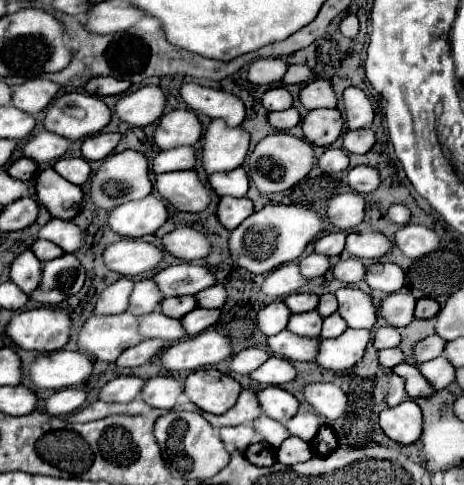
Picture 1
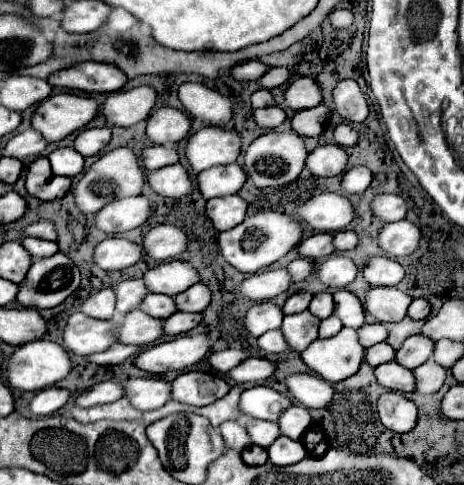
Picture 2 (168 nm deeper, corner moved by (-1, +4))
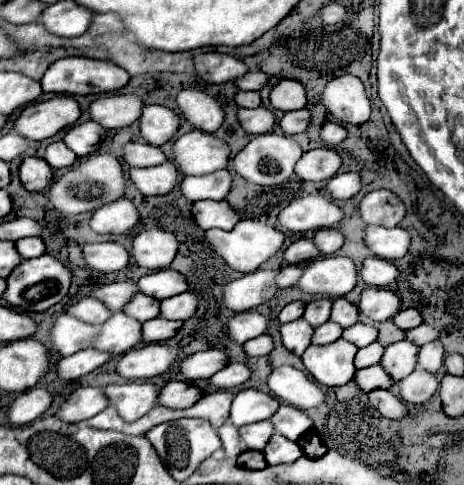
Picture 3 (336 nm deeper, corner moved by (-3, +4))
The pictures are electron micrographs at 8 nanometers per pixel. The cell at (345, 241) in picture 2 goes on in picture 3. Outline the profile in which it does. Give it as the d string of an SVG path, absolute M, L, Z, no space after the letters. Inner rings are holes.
M325 228L325 230L315 232L313 242L321 250L321 254L335 254L343 246L345 236L333 228Z

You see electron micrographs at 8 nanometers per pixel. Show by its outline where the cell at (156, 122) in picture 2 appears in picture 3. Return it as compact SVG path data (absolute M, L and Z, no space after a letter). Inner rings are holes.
M151 104L151 106L145 106L143 108L143 114L139 118L139 130L141 130L141 138L147 142L147 144L153 144L153 146L161 146L165 144L167 140L171 140L179 128L179 116L165 108L165 106L157 106L157 104Z

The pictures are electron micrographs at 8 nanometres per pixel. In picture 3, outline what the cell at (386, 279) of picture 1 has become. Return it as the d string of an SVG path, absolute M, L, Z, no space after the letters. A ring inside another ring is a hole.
M375 256L367 258L361 268L361 278L367 286L387 286L387 284L395 282L397 276L399 276L399 270L395 268L393 262L381 260Z

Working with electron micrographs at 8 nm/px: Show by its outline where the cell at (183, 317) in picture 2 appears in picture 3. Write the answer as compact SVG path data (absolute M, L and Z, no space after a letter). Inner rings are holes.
M153 318L149 322L143 322L141 340L143 342L163 342L175 336L175 332L181 328L183 322L173 322L165 318Z

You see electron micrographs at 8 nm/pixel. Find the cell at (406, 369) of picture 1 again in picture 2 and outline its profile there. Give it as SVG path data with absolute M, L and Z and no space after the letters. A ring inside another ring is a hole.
M391 360L387 364L381 364L375 368L377 380L393 390L399 392L415 392L415 376L405 366L399 366L399 362Z

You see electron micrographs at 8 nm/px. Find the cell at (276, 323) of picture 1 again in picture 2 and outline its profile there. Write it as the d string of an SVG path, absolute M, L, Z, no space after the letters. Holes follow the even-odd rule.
M259 302L249 308L245 326L255 338L259 338L261 334L265 334L273 328L281 328L281 322L283 322L283 310L277 304Z

